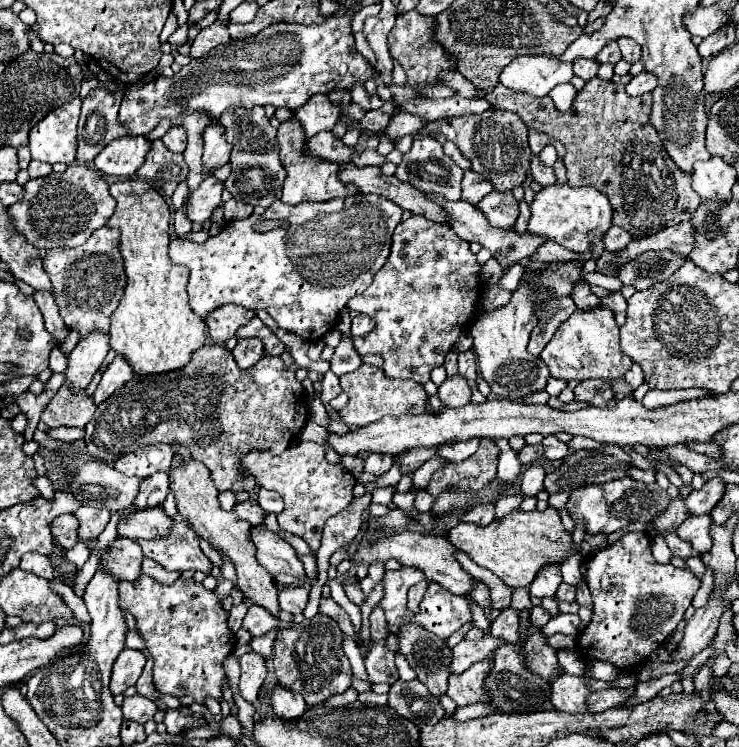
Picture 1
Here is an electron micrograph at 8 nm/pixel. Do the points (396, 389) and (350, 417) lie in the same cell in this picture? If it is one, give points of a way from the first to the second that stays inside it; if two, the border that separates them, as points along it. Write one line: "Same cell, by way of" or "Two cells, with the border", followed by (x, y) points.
Same cell, by way of (377, 415)

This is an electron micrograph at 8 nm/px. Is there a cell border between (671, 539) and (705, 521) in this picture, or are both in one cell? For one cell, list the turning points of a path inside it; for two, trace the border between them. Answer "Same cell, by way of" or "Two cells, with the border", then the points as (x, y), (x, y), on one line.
Two cells, with the border (676, 532), (679, 538), (686, 540), (694, 548), (694, 551), (697, 551), (700, 555)

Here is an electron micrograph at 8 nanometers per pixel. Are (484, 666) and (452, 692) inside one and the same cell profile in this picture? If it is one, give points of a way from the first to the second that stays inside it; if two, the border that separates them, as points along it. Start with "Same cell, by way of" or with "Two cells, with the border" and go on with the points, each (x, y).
Same cell, by way of (465, 680)

